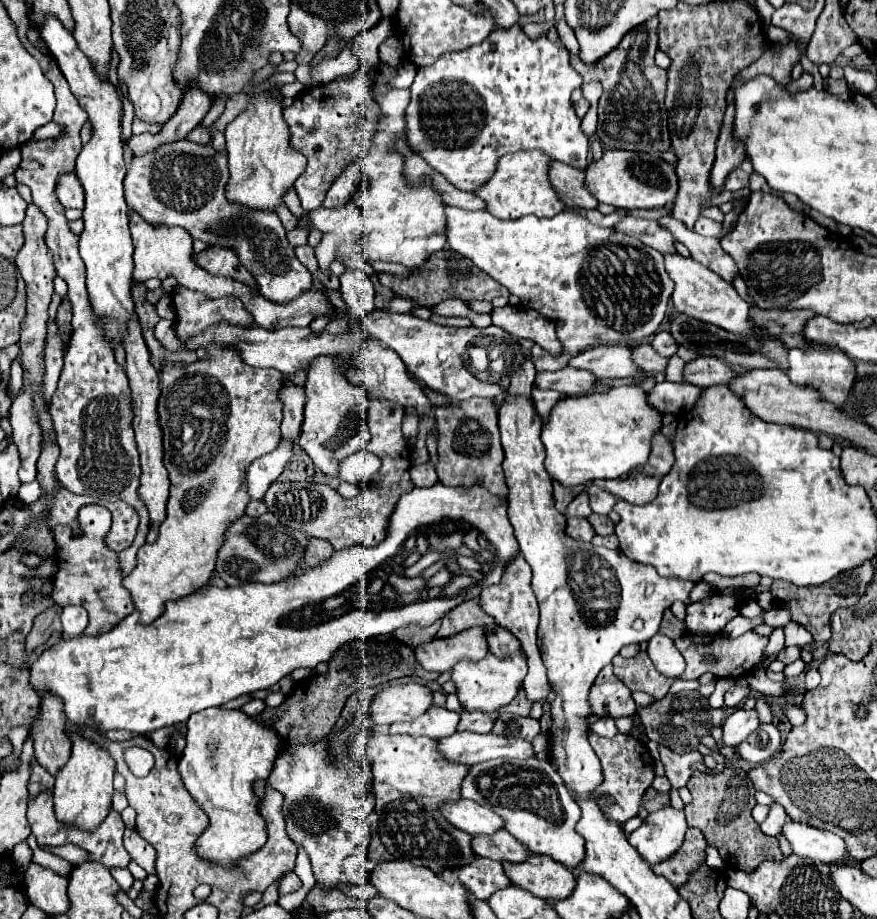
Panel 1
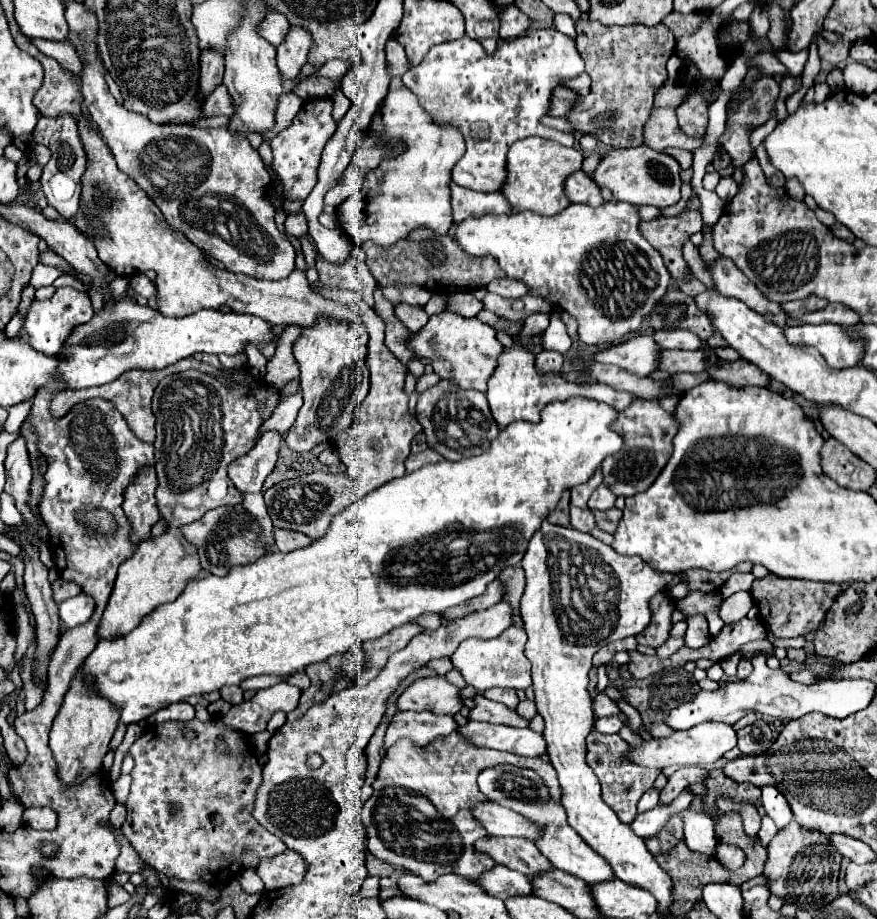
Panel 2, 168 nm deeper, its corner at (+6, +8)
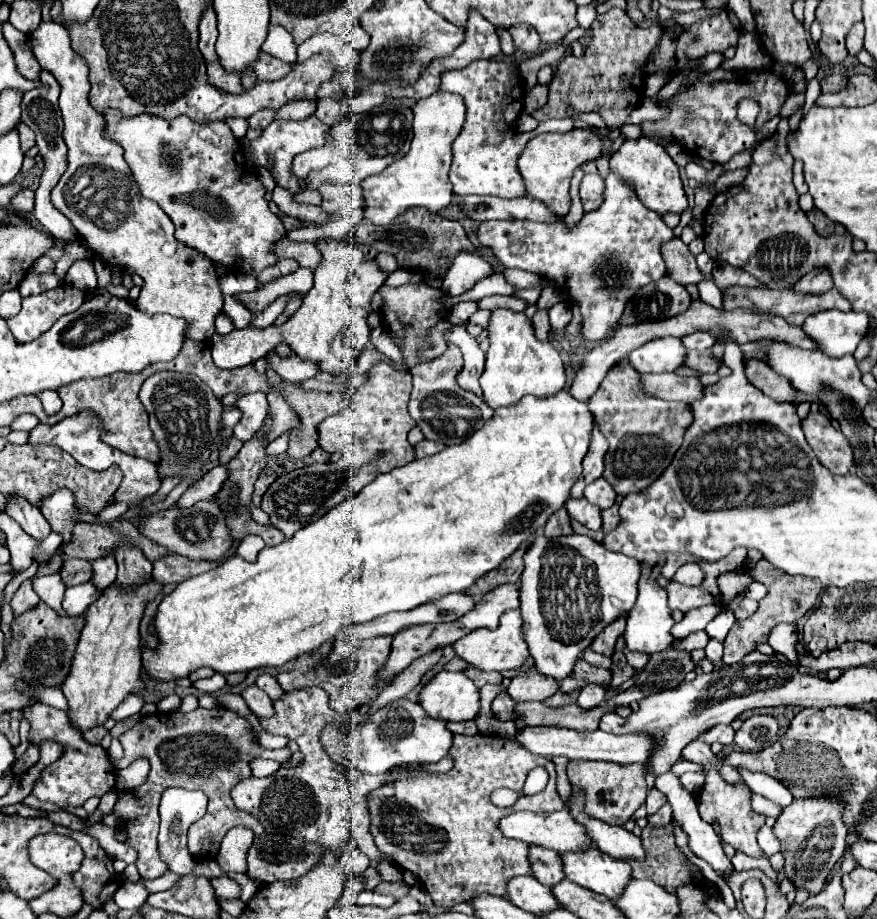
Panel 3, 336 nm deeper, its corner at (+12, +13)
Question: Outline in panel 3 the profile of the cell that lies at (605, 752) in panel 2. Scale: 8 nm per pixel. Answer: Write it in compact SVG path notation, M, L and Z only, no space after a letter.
M568 762L568 780L572 784L580 784L586 790L586 808L590 816L596 816L608 824L624 826L632 814L644 804L646 800L646 768L644 764L604 764L604 762Z

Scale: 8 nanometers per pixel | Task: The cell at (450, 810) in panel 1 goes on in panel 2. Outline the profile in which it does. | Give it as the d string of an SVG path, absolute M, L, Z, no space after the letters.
M486 801L474 807L474 817L484 825L488 835L494 837L524 837L530 841L536 841L542 837L540 825L534 825L520 813L514 813L508 807L502 807L498 803Z

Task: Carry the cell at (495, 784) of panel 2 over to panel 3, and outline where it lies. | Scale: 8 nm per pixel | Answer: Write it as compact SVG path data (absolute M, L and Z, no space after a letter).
M598 848L562 852L560 858L564 862L564 876L570 882L604 894L610 900L614 900L632 878L632 868L628 862L614 860Z

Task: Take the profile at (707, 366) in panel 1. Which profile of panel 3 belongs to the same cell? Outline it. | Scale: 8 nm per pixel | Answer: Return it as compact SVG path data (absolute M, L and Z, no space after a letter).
M746 360L746 378L774 400L796 402L796 390L788 384L788 380L772 372L772 368L768 368L762 360Z

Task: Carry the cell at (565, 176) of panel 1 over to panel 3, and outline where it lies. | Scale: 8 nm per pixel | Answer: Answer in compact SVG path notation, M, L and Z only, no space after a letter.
M586 174L580 184L580 198L584 204L584 210L592 210L600 206L604 192L604 180L598 174Z

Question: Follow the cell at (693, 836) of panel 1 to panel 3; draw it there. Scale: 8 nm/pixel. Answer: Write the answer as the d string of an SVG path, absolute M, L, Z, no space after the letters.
M670 804L662 806L656 814L648 816L648 826L654 828L654 826L666 826L672 822L672 810L670 810Z

